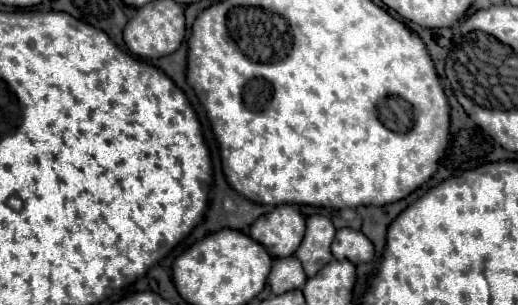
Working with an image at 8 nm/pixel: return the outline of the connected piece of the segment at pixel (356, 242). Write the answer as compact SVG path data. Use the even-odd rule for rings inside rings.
M341 228L337 232L331 252L335 258L345 258L353 264L371 262L375 256L375 248L371 240L361 230L353 230L353 228Z

